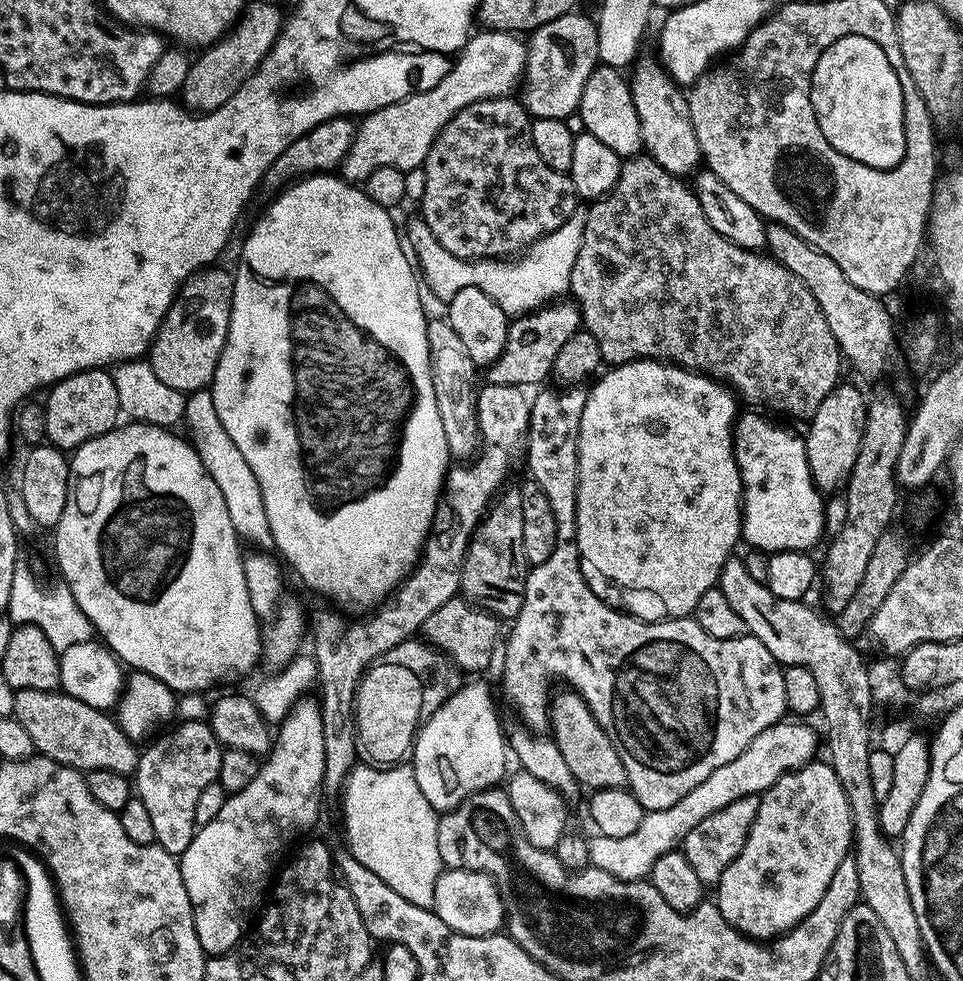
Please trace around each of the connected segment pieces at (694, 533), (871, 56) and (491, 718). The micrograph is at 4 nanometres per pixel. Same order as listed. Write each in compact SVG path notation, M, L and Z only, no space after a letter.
M632 360L629 364L609 367L607 371L588 388L586 406L582 410L582 422L578 430L578 490L576 491L578 494L578 538L576 545L580 551L582 574L590 590L594 590L598 598L602 598L611 608L619 608L620 611L627 612L629 616L636 616L639 620L654 621L691 617L698 606L698 598L702 598L706 590L717 587L722 566L729 556L737 551L736 543L739 545L742 540L744 487L732 445L732 429L738 415L737 397L721 381L713 380L711 376L705 376L702 372L694 372L671 362Z
M844 35L823 51L811 75L811 105L823 137L839 153L888 171L905 156L905 102L889 56L861 35Z
M483 679L473 680L476 681L473 684L465 683L445 704L431 709L430 715L417 731L416 744L410 753L410 767L416 775L418 787L422 789L422 794L426 794L426 802L430 802L430 806L440 814L457 808L462 801L476 792L497 787L506 776L504 763L510 760L506 751L506 732L505 729L500 729L500 716L496 713L492 692L480 681Z

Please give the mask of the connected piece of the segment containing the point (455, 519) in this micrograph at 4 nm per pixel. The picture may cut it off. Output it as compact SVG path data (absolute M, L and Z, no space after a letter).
M484 386L476 393L476 417L480 427L480 446L478 455L467 464L457 463L449 467L448 477L444 480L442 493L443 503L448 504L452 511L452 524L444 529L433 531L424 543L424 550L420 554L420 561L412 570L412 575L403 580L396 589L394 598L380 605L379 608L369 611L363 618L356 618L353 624L347 624L339 611L331 607L324 608L321 612L311 613L310 616L310 648L316 661L316 675L318 677L318 703L322 714L322 736L326 738L326 770L324 771L323 795L339 797L344 791L344 783L353 768L357 767L358 757L356 754L356 687L360 685L365 671L372 667L377 660L387 654L394 646L413 639L423 629L426 618L442 606L442 602L450 602L460 592L460 579L462 578L462 566L464 555L468 552L468 541L471 540L476 527L484 518L493 500L505 487L508 475L516 464L516 459L523 457L526 452L528 427L530 426L530 396L524 388L511 388L510 386Z

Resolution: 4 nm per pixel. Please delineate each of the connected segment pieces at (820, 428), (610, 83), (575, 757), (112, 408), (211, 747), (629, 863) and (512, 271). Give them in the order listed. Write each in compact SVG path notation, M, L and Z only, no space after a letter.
M837 383L834 391L822 398L810 417L812 425L804 436L810 474L816 489L822 494L839 493L847 485L854 470L854 461L858 459L858 446L862 446L868 400L854 385L844 383Z
M600 64L586 78L586 86L582 90L578 117L582 123L583 131L594 134L614 154L622 158L631 158L641 155L644 143L642 142L642 126L638 122L638 110L634 110L632 85L626 79L625 73L619 68L611 68Z
M563 691L551 697L546 720L550 725L550 738L558 750L562 750L562 759L566 761L566 766L570 766L570 774L574 774L576 783L588 790L628 788L626 766L622 766L622 758L618 758L618 750L614 750L614 742L610 742L590 706L586 706L584 699L576 692Z
M88 368L85 372L67 376L65 380L51 385L48 394L48 400L44 404L46 440L53 448L78 449L90 442L90 438L98 438L117 427L122 416L114 378L111 371L104 368Z
M186 720L176 725L177 728L169 727L163 734L157 735L157 740L140 752L134 773L134 792L150 813L158 847L179 858L196 836L198 825L194 809L198 806L202 790L217 783L224 748L208 722Z
M785 718L780 723L762 730L734 762L726 762L726 766L718 766L714 774L710 774L703 782L698 782L690 794L678 798L674 806L666 806L666 810L654 810L645 812L642 823L631 834L625 834L622 838L610 838L609 836L593 835L588 840L588 864L600 870L606 870L606 874L614 874L619 880L643 880L651 873L654 862L662 858L662 854L675 852L683 845L686 834L702 822L702 818L710 818L722 806L730 806L730 802L738 802L738 798L747 796L760 796L768 791L778 778L784 773L792 772L804 764L813 763L816 756L816 732L808 722L796 722L791 724L791 719Z
M577 206L574 214L570 214L570 218L566 218L566 222L558 226L558 230L546 234L541 240L534 241L527 250L515 258L459 260L454 254L450 254L450 250L440 245L438 238L434 238L430 226L423 218L409 222L406 244L418 265L419 275L426 288L428 283L429 290L441 302L452 300L454 294L458 294L458 290L463 288L477 288L482 290L482 294L490 294L490 298L498 302L503 312L515 318L524 315L525 312L535 312L545 304L561 299L569 291L570 274L574 270L574 262L582 246L587 217L587 211Z

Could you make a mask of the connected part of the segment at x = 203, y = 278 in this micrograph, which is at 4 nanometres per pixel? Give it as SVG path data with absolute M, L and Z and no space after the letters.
M209 266L188 277L180 287L176 300L152 339L150 349L154 374L158 374L166 386L174 386L174 390L191 394L211 385L218 358L228 341L233 279L231 271L223 272L220 266Z

